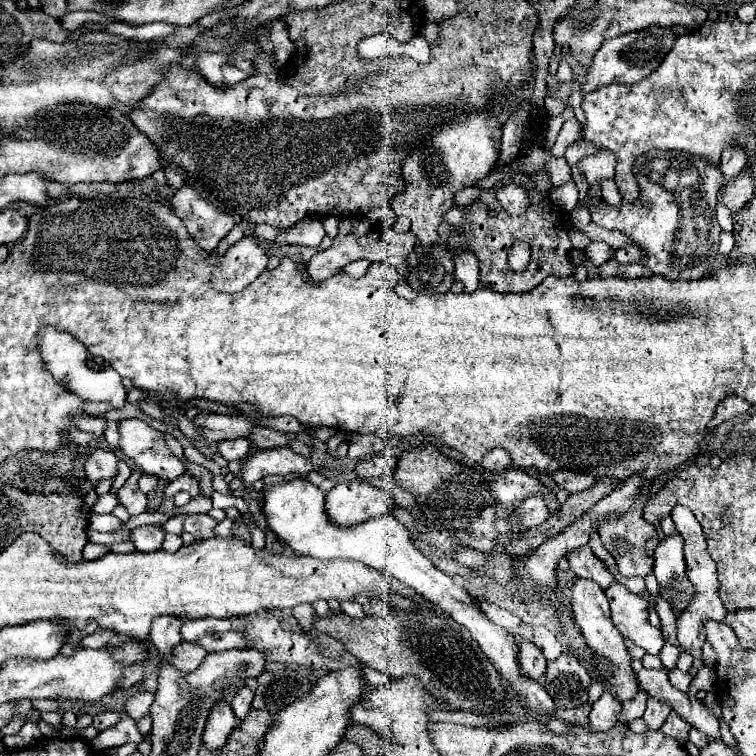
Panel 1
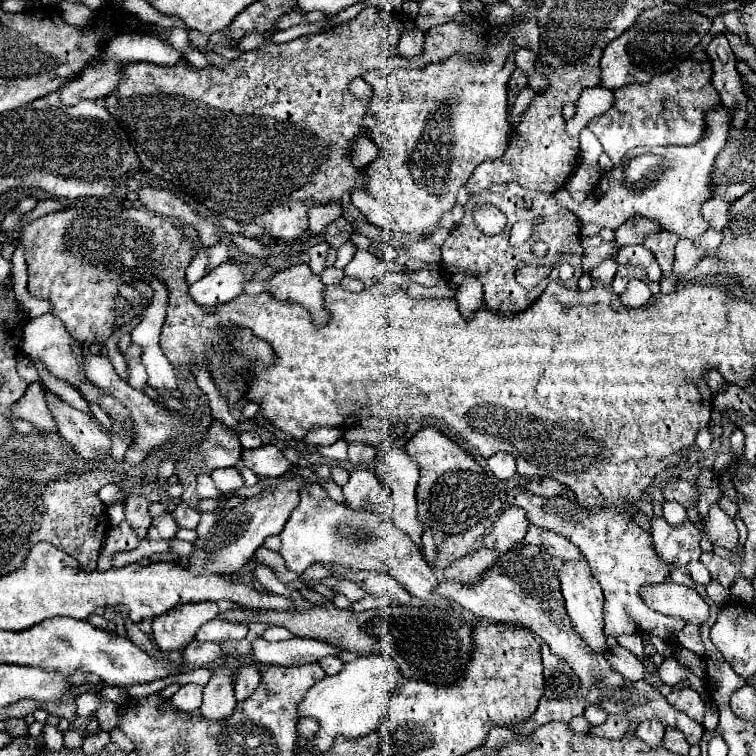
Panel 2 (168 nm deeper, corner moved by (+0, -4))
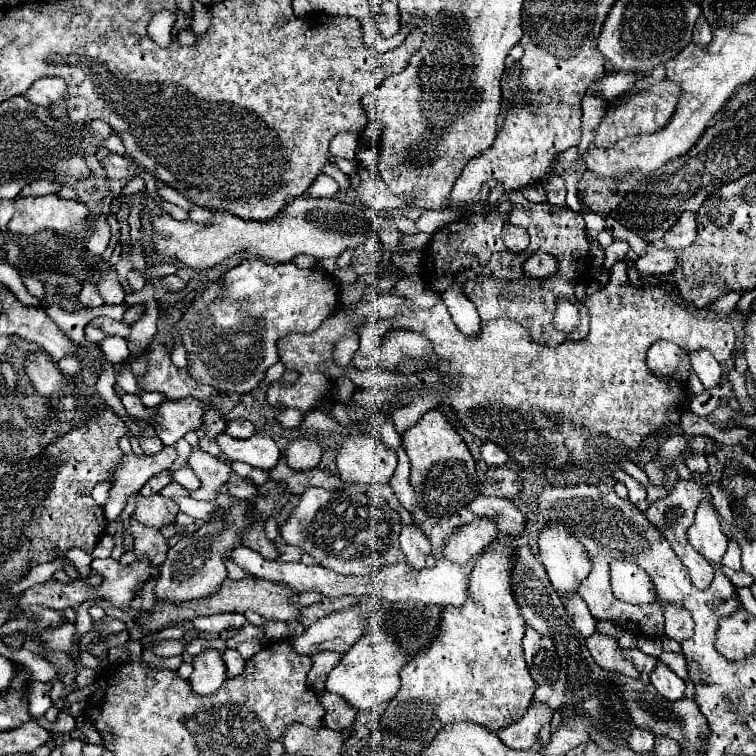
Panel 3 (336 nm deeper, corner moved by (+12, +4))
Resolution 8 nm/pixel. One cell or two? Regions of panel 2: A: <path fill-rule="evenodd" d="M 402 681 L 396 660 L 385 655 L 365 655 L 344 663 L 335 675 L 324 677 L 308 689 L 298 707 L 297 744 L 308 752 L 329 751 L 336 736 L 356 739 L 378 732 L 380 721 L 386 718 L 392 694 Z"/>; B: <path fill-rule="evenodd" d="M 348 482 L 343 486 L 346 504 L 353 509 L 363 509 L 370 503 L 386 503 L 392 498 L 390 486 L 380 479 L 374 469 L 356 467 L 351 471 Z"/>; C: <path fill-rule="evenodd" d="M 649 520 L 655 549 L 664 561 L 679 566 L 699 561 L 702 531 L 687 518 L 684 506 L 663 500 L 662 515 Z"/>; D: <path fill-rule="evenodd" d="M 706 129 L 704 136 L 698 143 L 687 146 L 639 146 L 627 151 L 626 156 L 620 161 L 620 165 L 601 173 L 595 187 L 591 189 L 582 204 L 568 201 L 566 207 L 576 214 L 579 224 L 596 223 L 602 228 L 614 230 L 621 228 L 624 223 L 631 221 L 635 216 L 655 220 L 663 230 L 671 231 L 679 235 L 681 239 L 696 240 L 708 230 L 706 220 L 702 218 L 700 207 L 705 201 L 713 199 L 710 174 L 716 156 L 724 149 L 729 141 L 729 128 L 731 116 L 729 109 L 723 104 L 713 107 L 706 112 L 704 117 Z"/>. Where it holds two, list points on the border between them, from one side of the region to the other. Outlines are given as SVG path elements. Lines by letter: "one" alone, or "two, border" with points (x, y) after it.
A: two, border (300, 718), (311, 716), (319, 725), (310, 738), (298, 738)
B: one
C: two, border (661, 515), (669, 524), (675, 525), (687, 518)
D: one

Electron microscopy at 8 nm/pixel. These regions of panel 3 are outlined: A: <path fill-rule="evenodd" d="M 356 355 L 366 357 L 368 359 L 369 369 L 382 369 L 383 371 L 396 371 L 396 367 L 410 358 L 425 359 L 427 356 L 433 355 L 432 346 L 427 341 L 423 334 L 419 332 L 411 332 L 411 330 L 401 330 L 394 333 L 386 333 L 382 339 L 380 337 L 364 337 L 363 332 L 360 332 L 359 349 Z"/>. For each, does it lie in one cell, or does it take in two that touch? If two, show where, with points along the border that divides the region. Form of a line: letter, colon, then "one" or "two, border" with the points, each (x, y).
A: one

